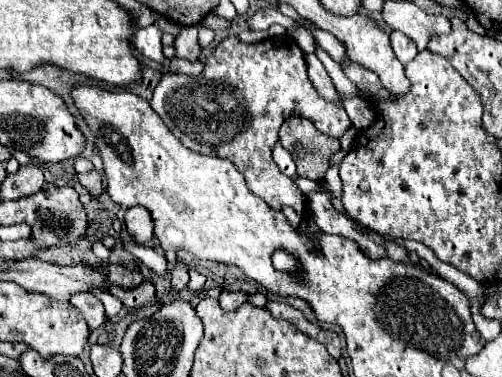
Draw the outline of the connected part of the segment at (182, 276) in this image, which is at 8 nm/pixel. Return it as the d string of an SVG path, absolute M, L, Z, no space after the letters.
M178 262L176 268L172 270L172 290L178 290L174 282L188 282L188 268L184 266L184 262Z

